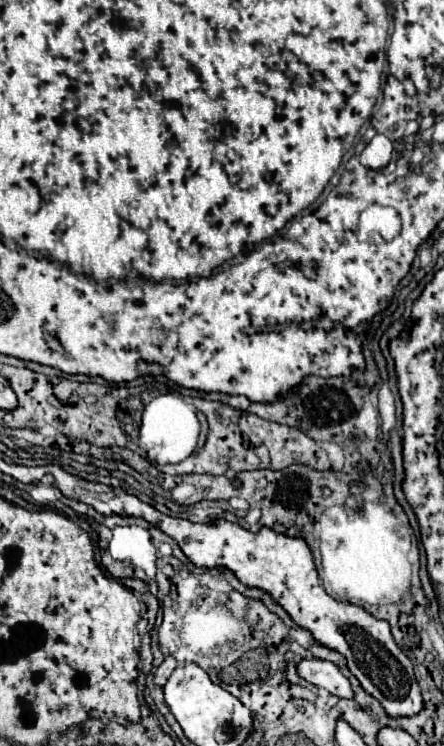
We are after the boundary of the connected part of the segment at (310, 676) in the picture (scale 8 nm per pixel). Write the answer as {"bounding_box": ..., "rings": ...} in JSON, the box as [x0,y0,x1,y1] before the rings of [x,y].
{"bounding_box":[297,659,353,697],"rings":[[[303,659],[297,663],[297,673],[313,683],[315,687],[323,687],[327,689],[331,695],[337,697],[353,697],[351,685],[347,681],[347,677],[343,677],[343,673],[339,671],[337,665],[329,663],[329,661],[321,661],[321,659]]]}

